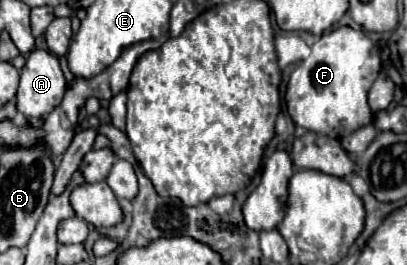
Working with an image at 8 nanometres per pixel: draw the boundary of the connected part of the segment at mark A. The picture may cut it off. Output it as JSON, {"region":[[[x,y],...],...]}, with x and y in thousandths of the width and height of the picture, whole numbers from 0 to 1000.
{"region":[[[84,185],[74,200],[74,215],[64,223],[59,260],[49,268],[49,328],[44,328],[44,358],[39,358],[39,404],[44,419],[69,449],[69,457],[88,457],[88,449],[108,449],[138,396],[147,396],[152,366],[162,343],[162,291],[147,260],[147,230],[133,200],[108,192],[108,185]]]}

